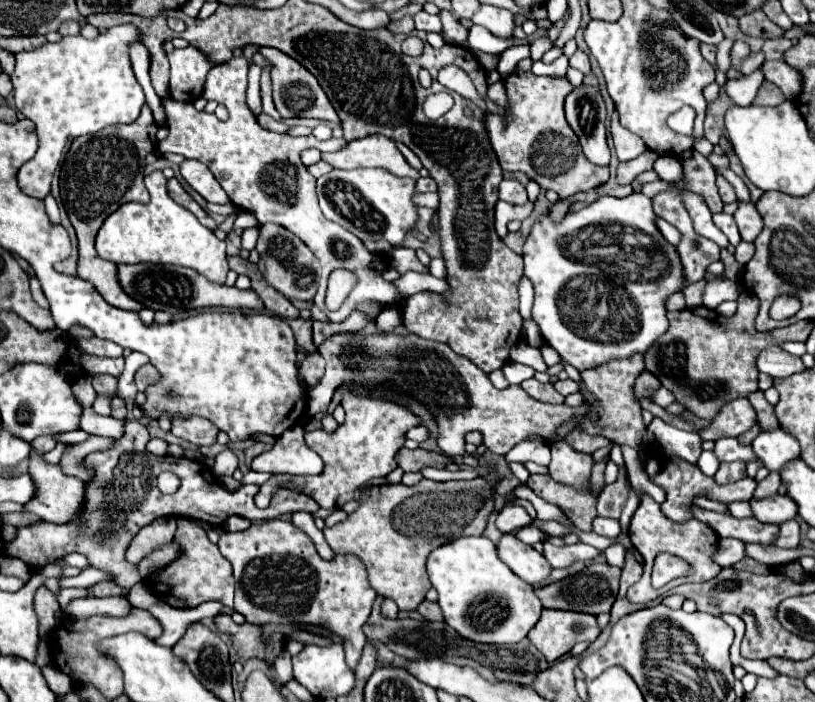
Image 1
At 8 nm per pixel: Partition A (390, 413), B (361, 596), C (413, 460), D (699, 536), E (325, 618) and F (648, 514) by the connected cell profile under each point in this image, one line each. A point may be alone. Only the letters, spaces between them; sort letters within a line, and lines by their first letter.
A
B E
C
D F

